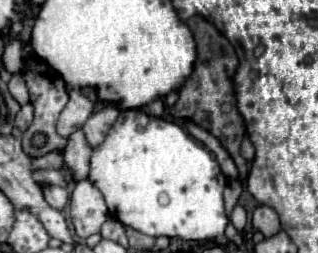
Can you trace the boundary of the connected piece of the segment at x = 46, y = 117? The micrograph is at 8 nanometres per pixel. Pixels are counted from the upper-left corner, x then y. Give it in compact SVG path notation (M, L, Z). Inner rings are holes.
M29 56L25 60L25 68L23 68L23 78L25 78L25 84L29 88L29 96L31 96L31 104L35 108L35 118L33 118L33 124L23 132L23 152L29 156L29 158L39 158L39 156L45 156L47 152L63 152L65 146L67 146L67 138L59 136L55 132L55 90L67 90L65 88L65 82L59 74L55 74L43 60L39 60L37 56ZM35 132L43 132L47 134L47 144L41 146L41 148L35 148L31 144L31 136Z

